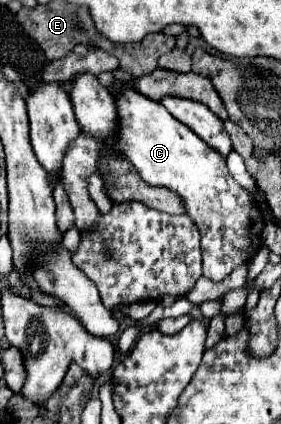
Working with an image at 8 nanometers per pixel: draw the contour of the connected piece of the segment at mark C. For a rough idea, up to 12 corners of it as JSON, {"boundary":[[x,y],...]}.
{"boundary":[[126,89],[118,147],[198,225],[204,277],[262,247],[226,159]]}

